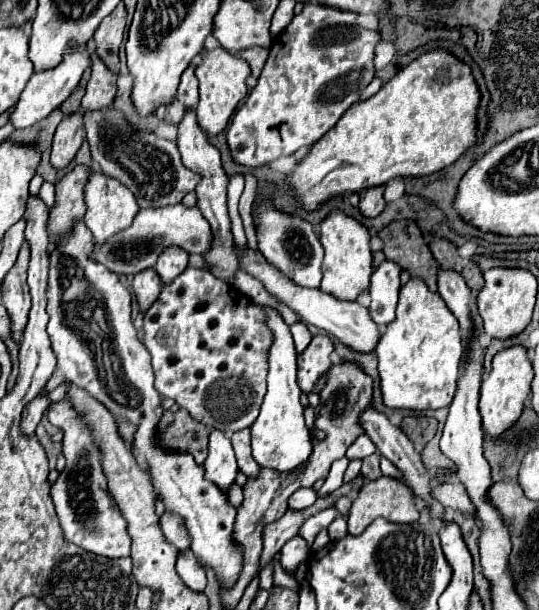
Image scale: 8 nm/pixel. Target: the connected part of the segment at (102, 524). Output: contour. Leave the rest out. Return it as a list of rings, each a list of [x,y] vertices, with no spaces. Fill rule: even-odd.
[[[68,399],[60,403],[52,403],[48,411],[48,419],[52,425],[64,429],[62,445],[64,445],[66,469],[52,485],[52,501],[66,541],[108,559],[130,555],[132,541],[130,535],[126,533],[126,521],[108,493],[106,477],[100,467],[100,451],[94,447],[90,439],[90,431],[84,427],[80,415],[74,411]]]

